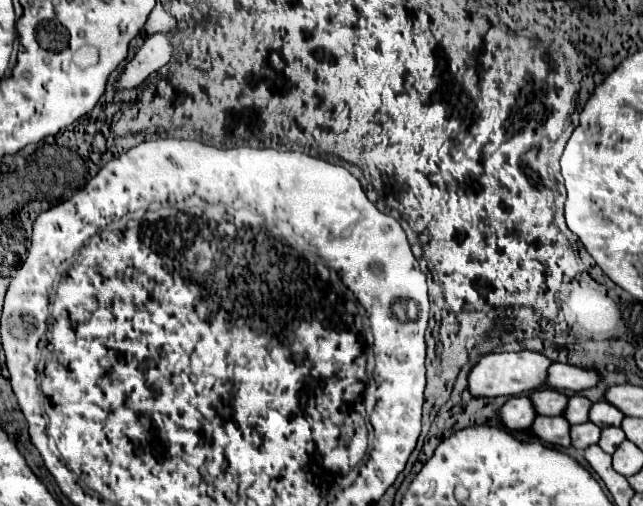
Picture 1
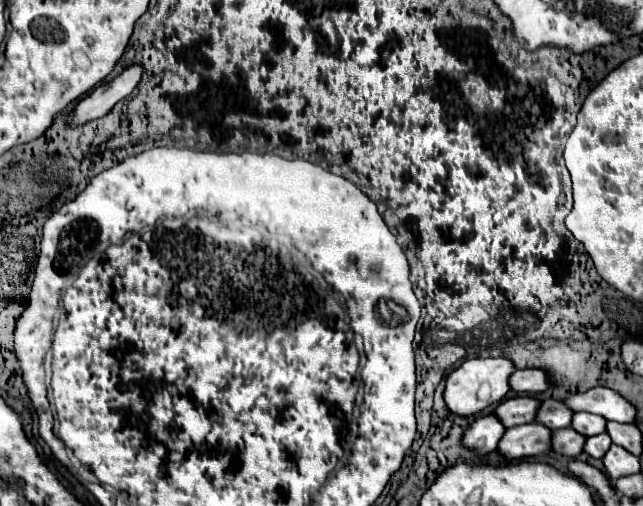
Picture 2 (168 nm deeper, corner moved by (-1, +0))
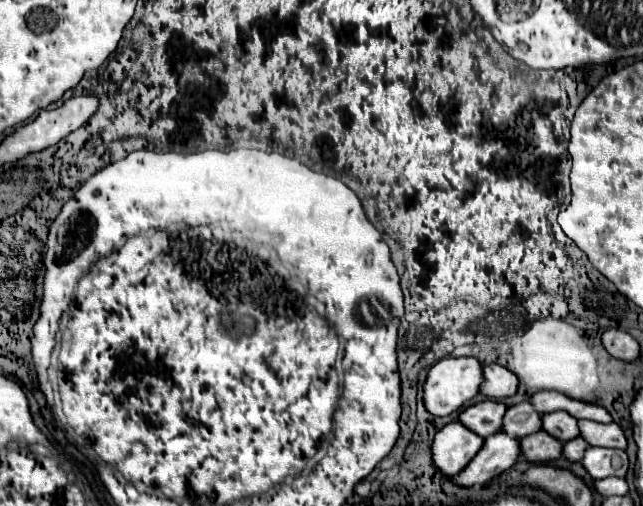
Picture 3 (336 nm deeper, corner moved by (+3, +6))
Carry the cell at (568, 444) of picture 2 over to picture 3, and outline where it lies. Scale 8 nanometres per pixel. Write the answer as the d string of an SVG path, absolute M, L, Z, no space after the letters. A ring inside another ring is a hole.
M543 430L527 436L521 440L523 458L535 460L535 462L549 462L557 460L563 454L563 442L557 438L551 438L551 434L543 434Z

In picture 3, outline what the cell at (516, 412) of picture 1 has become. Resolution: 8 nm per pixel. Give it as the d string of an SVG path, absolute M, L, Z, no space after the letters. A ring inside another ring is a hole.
M451 422L435 434L431 446L433 462L443 474L455 476L467 462L471 462L471 458L475 458L477 450L483 448L483 442L485 440L479 438L479 434L467 430L461 422Z

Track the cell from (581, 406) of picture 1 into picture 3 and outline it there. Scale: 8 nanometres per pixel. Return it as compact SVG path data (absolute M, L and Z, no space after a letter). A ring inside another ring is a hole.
M521 402L507 410L503 430L515 438L525 438L533 432L539 432L539 418L543 418L543 414L535 412L531 402Z

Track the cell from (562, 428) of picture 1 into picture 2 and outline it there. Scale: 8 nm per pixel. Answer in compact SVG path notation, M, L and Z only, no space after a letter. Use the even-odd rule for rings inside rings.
M535 422L509 428L497 446L499 454L507 462L539 456L549 452L549 448L551 448L551 432L547 432L547 428Z

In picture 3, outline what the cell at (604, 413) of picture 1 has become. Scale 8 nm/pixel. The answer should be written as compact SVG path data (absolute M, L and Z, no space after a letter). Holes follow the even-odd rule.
M551 412L543 416L543 430L567 442L579 434L579 424L577 418L571 418L567 412Z

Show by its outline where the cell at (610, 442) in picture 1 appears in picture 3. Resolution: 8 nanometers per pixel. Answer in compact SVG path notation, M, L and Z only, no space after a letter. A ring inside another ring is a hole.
M577 436L577 438L573 438L571 442L565 442L565 446L563 446L563 456L569 458L571 462L577 462L577 460L583 458L583 454L585 454L587 448L589 448L587 442L583 442L583 438Z

